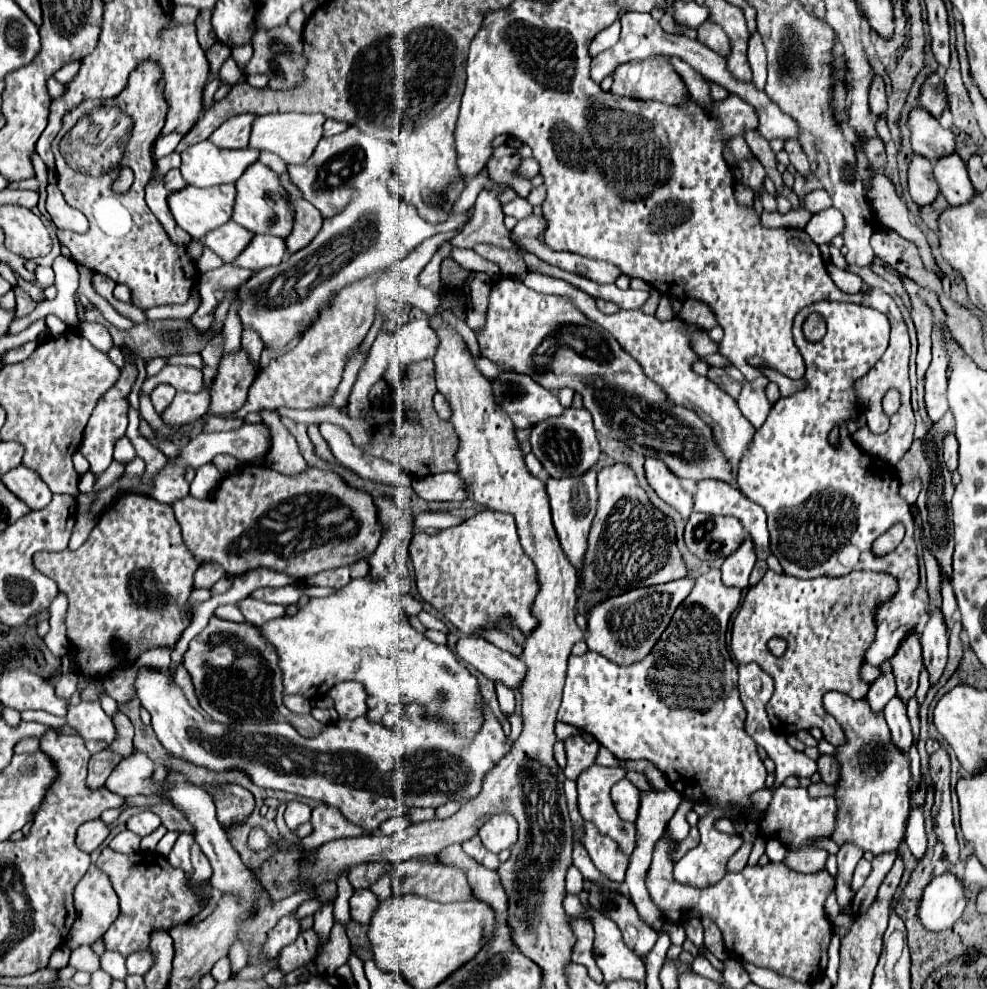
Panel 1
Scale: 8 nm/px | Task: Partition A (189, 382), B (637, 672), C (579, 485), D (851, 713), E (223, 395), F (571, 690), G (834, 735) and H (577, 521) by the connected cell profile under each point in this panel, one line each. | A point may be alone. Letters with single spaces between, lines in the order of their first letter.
A
B F
C H
D
E
G

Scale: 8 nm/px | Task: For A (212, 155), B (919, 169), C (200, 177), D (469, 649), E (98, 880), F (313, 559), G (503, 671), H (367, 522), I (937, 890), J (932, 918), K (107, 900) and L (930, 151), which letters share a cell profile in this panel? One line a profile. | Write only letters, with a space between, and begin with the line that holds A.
A C
B
D G
E K
F H
I J
L

